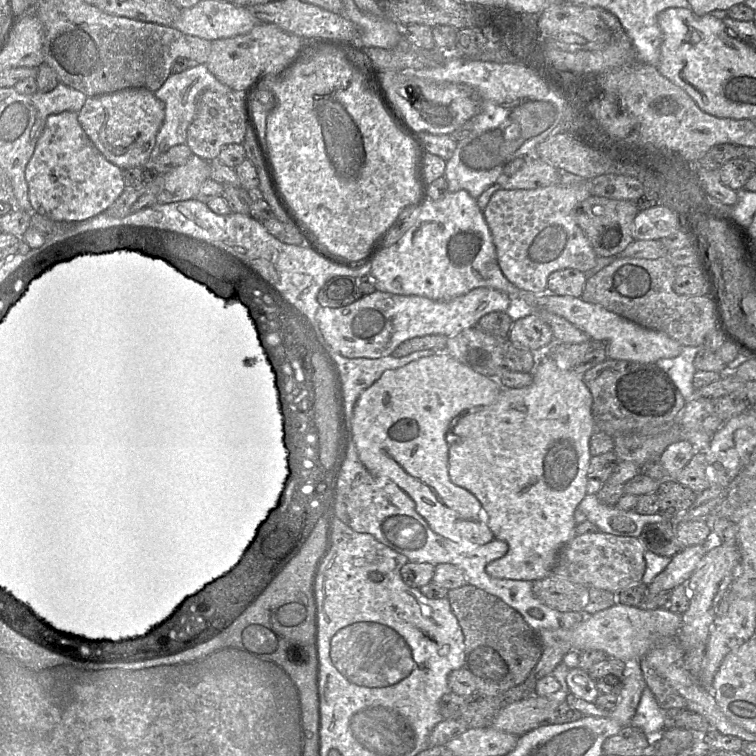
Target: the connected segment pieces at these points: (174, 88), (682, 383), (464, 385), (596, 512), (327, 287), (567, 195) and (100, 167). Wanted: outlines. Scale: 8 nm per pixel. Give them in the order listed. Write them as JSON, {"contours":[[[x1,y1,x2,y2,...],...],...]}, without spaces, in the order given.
{"contours":[[[203,64,193,66,182,73,171,73,161,88,154,92,156,98,164,103,165,118,157,133,151,158,157,158,173,146,186,144,188,128,195,118,198,98,206,90,222,94,233,91,220,82,208,70,207,65]],[[704,345,682,346,681,352,673,358,661,358,655,362,655,365,665,371,673,380,686,401,691,400,691,394,694,391,693,375,696,371,694,359,696,354,704,349]],[[436,352,382,375,358,397,350,422,351,438,369,472,397,484,414,501,417,512,437,534,461,543,486,544,494,540,480,501,468,490,453,484,448,473,449,446,445,440,452,421,459,415,486,407,500,392,497,379,479,374,445,352]],[[586,494,577,507,586,520,599,530,623,537,639,537,644,527,651,523,662,522,666,518,660,514,639,514,634,511,623,511,616,506,601,503,595,494]],[[335,276,319,290,317,301,322,307,339,308,349,305,363,296,359,288,359,278]],[[588,181,571,185,555,184,536,189,503,189,495,191,483,209,495,246,497,263,506,279,516,287,532,293,545,293,548,276,564,268,588,272,596,263,588,238,577,224,575,213,579,204,591,195]],[[64,111,49,115,25,168,29,201,33,211,53,221,82,221,104,213,123,193,123,170,109,162,93,145,78,121,78,113]]]}

